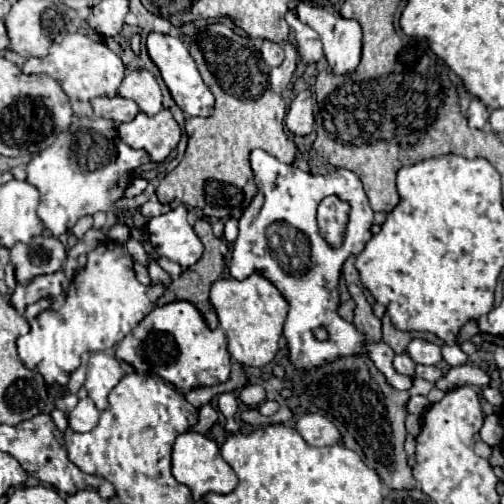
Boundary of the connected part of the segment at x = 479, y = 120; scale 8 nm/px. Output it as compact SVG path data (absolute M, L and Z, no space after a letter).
M473 98L469 104L469 110L467 110L467 118L469 118L471 128L485 128L487 120L489 120L489 110L481 100Z

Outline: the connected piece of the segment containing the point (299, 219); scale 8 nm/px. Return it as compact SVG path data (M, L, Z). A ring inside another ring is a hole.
M253 150L249 160L253 168L253 178L257 180L259 186L259 194L239 218L239 236L233 244L233 258L229 264L231 276L243 280L251 272L261 270L289 300L291 306L283 334L287 338L289 358L299 370L315 368L341 356L367 352L393 388L409 390L413 386L413 378L395 372L393 350L385 342L365 346L363 344L365 336L361 336L351 322L343 320L337 314L339 306L337 286L343 262L347 260L349 254L361 252L367 240L371 238L369 228L373 224L373 210L363 192L359 176L351 170L335 170L327 176L303 172L293 164L279 162L265 150ZM331 194L337 194L339 198L351 204L347 234L341 248L331 248L325 244L315 220L319 202ZM315 326L323 326L329 332L329 338L325 342L313 338Z

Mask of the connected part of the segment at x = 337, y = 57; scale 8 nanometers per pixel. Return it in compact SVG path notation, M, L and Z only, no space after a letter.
M307 2L297 4L297 16L311 26L323 40L325 58L335 74L353 72L361 58L361 26L357 20L331 14L323 8L313 8Z

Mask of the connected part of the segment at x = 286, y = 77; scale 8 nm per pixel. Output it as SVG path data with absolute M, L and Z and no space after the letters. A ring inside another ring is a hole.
M283 42L283 50L285 50L285 60L279 68L273 68L271 74L269 74L269 82L271 82L271 88L275 92L283 92L291 78L293 78L293 72L297 68L297 60L299 60L299 54L297 54L297 46L293 42Z

